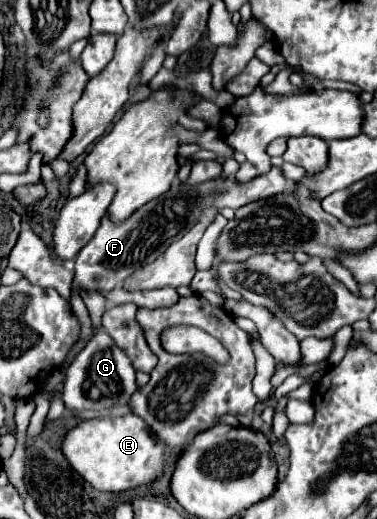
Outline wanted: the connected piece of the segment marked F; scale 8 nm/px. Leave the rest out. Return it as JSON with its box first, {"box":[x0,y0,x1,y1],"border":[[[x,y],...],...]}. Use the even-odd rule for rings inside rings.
{"box":[71,167,295,293],"border":[[[273,167],[269,173],[259,175],[247,183],[239,183],[235,179],[221,179],[221,177],[215,181],[209,181],[209,183],[195,185],[195,187],[189,187],[183,183],[173,183],[165,195],[161,195],[159,199],[149,201],[147,205],[137,209],[121,225],[113,225],[107,217],[103,217],[97,233],[79,251],[79,255],[75,259],[75,267],[73,267],[75,275],[73,275],[71,289],[75,293],[113,291],[119,285],[119,281],[123,283],[123,279],[127,279],[137,269],[137,261],[139,261],[139,265],[153,263],[161,253],[165,253],[165,249],[173,241],[181,239],[189,231],[189,227],[193,227],[197,223],[197,219],[205,207],[215,205],[217,209],[223,209],[223,207],[239,209],[251,201],[267,199],[271,195],[285,193],[285,191],[287,193],[295,191],[295,183],[287,181],[283,177],[281,169],[277,169],[277,167]]]}

